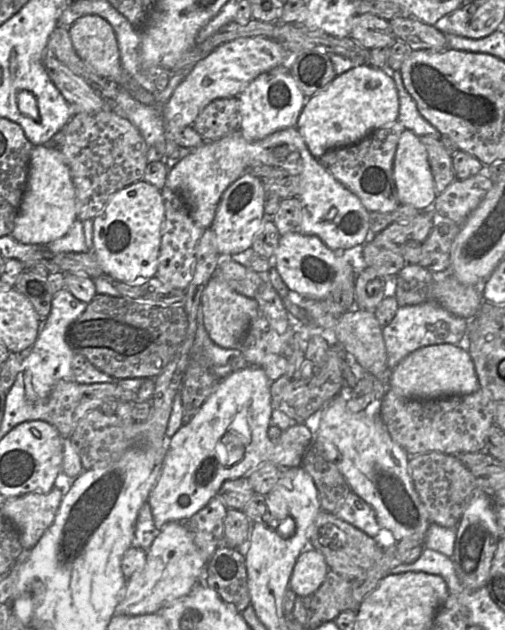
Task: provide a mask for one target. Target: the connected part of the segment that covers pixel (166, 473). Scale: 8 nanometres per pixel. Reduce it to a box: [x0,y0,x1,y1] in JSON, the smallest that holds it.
[148,365,313,530]

